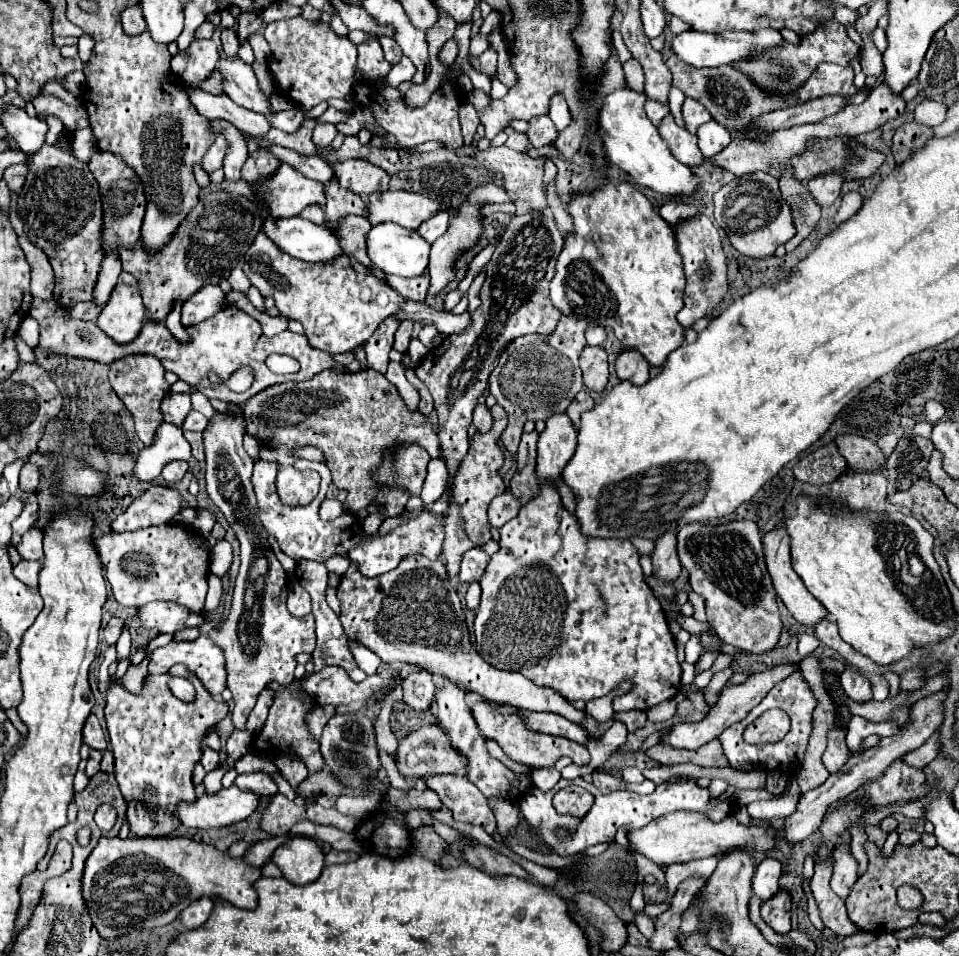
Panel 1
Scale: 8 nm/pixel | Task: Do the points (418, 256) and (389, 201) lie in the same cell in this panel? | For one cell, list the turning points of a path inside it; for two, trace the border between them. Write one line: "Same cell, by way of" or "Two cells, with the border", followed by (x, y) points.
Two cells, with the border (373, 227), (377, 226), (378, 224), (383, 224), (384, 222), (395, 222), (396, 224), (403, 226), (404, 228), (417, 229)

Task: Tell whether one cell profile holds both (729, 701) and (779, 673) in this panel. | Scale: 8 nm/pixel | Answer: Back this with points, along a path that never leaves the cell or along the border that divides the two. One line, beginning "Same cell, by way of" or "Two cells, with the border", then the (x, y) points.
Same cell, by way of (756, 690)

